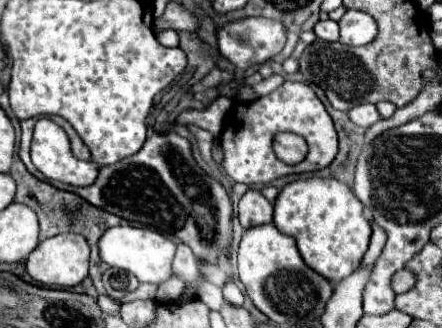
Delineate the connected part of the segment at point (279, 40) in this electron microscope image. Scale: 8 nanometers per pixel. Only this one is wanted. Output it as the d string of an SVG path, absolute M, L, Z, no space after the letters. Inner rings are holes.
M250 16L250 18L240 18L234 22L228 22L224 28L220 28L216 32L216 38L218 38L220 52L236 66L238 72L244 72L246 68L258 64L254 60L270 60L272 56L280 54L280 50L286 44L286 26L280 20Z

